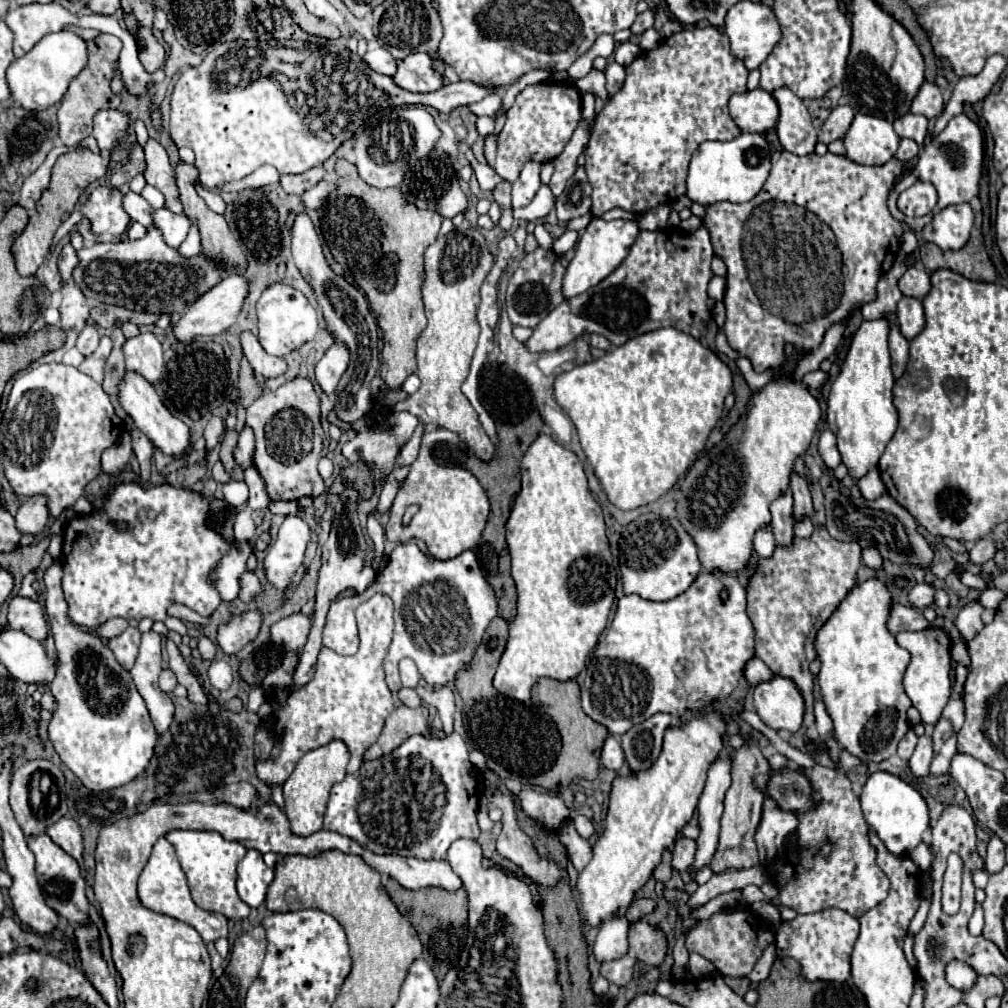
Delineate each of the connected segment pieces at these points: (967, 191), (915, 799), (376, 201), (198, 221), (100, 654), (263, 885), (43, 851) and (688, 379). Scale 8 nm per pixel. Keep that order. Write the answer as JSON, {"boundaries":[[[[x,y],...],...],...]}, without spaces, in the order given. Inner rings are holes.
{"boundaries":[[[[957,115],[953,117],[947,127],[931,141],[923,147],[919,161],[915,165],[913,171],[904,174],[899,181],[895,183],[893,189],[889,191],[887,197],[887,205],[891,215],[897,221],[903,221],[909,225],[909,229],[913,229],[915,233],[921,233],[921,229],[931,221],[933,215],[941,209],[945,209],[947,205],[957,205],[957,203],[965,203],[971,201],[977,193],[979,193],[979,179],[981,179],[981,165],[983,165],[983,139],[981,139],[981,131],[979,127],[967,117],[967,115]],[[917,181],[931,181],[939,193],[939,201],[932,211],[932,213],[925,215],[925,217],[905,217],[899,209],[897,209],[897,197],[901,191],[905,191]]],[[[887,771],[869,775],[861,793],[861,807],[867,825],[875,829],[875,833],[881,837],[891,853],[907,855],[909,851],[913,851],[913,847],[921,843],[923,833],[929,827],[929,807],[921,793],[901,777]]],[[[337,159],[337,185],[339,189],[327,197],[321,207],[321,231],[329,243],[331,239],[331,253],[333,257],[351,271],[357,287],[365,291],[369,305],[377,317],[377,323],[383,331],[383,369],[381,377],[389,389],[403,385],[403,381],[417,371],[415,361],[415,341],[427,325],[427,317],[423,311],[421,301],[421,285],[425,279],[425,265],[423,253],[425,249],[437,239],[443,217],[431,209],[419,209],[405,199],[399,189],[377,189],[373,185],[365,185],[357,167],[345,159]]],[[[177,161],[177,165],[175,165],[175,179],[177,179],[181,203],[183,203],[183,207],[185,207],[185,215],[187,215],[187,217],[199,227],[199,231],[201,231],[203,253],[207,253],[207,255],[211,255],[211,257],[215,257],[215,259],[221,259],[221,261],[227,265],[229,271],[233,271],[235,265],[239,265],[241,271],[243,271],[243,267],[245,267],[245,257],[243,257],[243,253],[241,253],[235,237],[233,237],[233,233],[229,231],[225,217],[219,215],[219,213],[213,213],[213,211],[205,205],[205,201],[199,197],[199,193],[197,193],[197,189],[195,189],[195,183],[197,183],[197,167],[191,165],[191,163],[185,163],[185,161]]],[[[53,563],[45,579],[45,613],[57,645],[57,675],[49,691],[59,707],[49,723],[49,739],[61,761],[91,791],[117,789],[139,777],[153,757],[155,727],[129,671],[125,671],[105,647],[103,639],[79,631],[67,617],[61,591],[61,565]]],[[[249,849],[245,859],[237,867],[237,893],[249,907],[259,907],[265,901],[269,883],[273,881],[273,869],[263,863],[263,855]]],[[[45,833],[37,835],[37,837],[29,837],[27,843],[29,843],[29,849],[35,853],[39,885],[43,889],[43,895],[45,895],[49,907],[53,907],[59,915],[63,915],[65,919],[69,919],[77,925],[87,921],[89,903],[87,903],[87,897],[85,897],[85,879],[81,875],[77,861],[73,857],[69,857],[59,845],[55,845],[51,841],[51,837],[45,835]]],[[[675,327],[657,329],[629,339],[625,345],[613,347],[601,359],[577,365],[555,379],[557,403],[575,423],[583,453],[593,465],[607,499],[623,511],[657,501],[689,471],[697,455],[703,451],[711,429],[717,425],[729,391],[729,367],[697,339]]]]}

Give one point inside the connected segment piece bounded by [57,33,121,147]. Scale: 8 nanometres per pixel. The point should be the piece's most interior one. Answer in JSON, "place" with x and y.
{"place":[90,91]}

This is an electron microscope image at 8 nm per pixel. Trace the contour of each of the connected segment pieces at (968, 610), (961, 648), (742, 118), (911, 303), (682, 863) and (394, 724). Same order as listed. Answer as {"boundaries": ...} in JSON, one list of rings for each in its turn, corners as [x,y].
{"boundaries":[[[[971,599],[961,607],[955,623],[957,623],[957,627],[961,631],[961,637],[965,641],[973,639],[983,629],[983,621],[981,621],[981,613],[983,611],[985,611],[985,607],[981,605],[979,599]]],[[[959,640],[955,645],[952,646],[951,657],[957,663],[971,667],[971,659],[967,647],[963,641]]],[[[763,89],[733,95],[729,99],[729,113],[741,131],[749,133],[765,133],[773,129],[779,119],[779,107],[773,95]]],[[[903,297],[897,303],[897,325],[907,341],[917,337],[917,333],[921,333],[921,329],[925,327],[923,303],[915,297]]],[[[679,835],[673,847],[673,869],[677,869],[679,873],[687,871],[693,863],[693,857],[695,857],[695,841]]],[[[397,707],[385,721],[385,727],[375,741],[373,747],[365,751],[365,759],[379,759],[387,753],[391,753],[395,747],[399,747],[407,737],[411,735],[429,735],[429,723],[427,723],[427,707]]]]}

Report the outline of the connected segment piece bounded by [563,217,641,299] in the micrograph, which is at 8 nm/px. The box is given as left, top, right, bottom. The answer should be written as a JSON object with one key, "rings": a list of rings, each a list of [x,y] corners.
{"rings":[[[591,217],[591,223],[581,233],[581,237],[575,245],[575,257],[571,259],[571,263],[567,267],[567,273],[563,279],[563,295],[567,299],[581,295],[587,289],[595,287],[599,281],[603,281],[627,257],[627,253],[629,253],[631,245],[635,243],[639,231],[641,229],[639,229],[637,221],[623,221],[623,219],[605,221],[601,217]]]}

